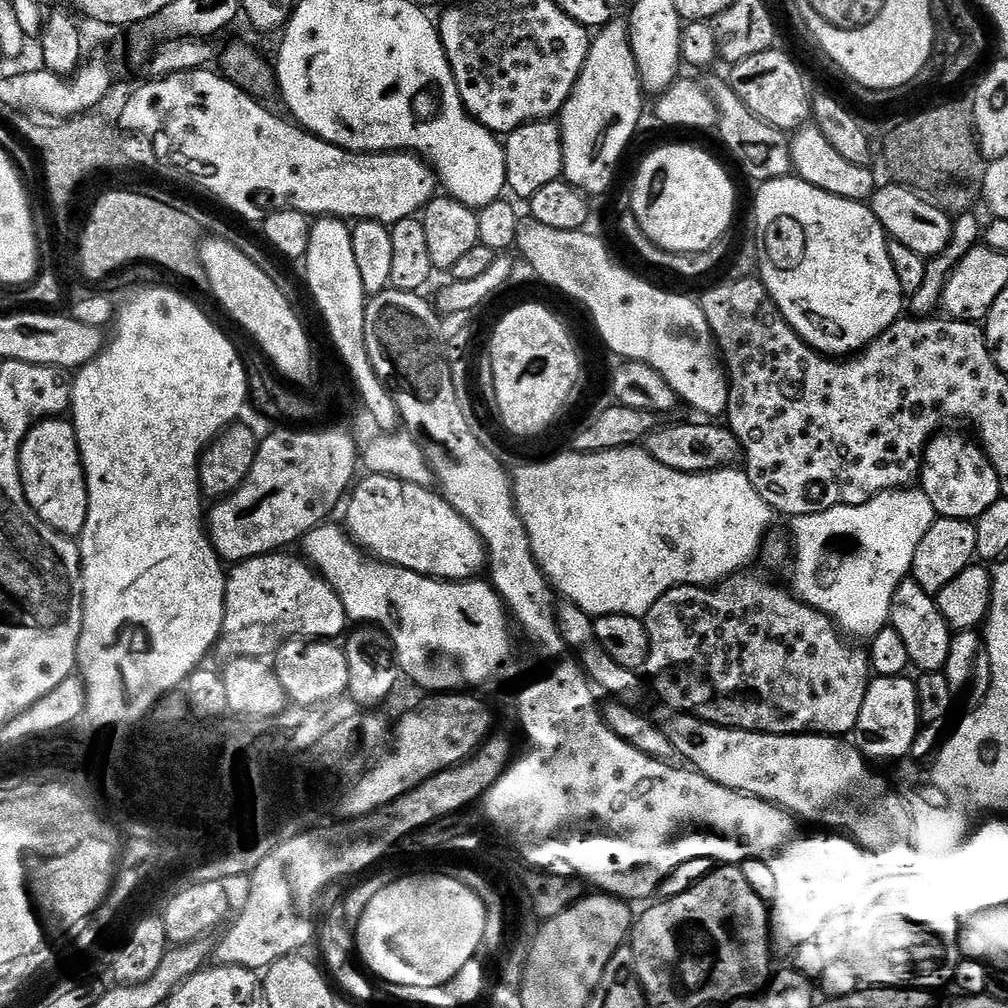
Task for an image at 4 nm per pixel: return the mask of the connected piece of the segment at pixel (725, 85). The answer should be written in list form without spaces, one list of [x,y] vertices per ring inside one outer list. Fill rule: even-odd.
[[[716,76],[712,81],[706,84],[708,95],[716,103],[716,108],[720,111],[718,121],[718,133],[724,139],[726,147],[732,151],[734,159],[740,163],[740,168],[755,182],[763,182],[766,180],[777,180],[783,176],[793,175],[792,166],[792,141],[789,133],[778,130],[774,126],[770,126],[762,118],[758,118],[746,105],[742,102],[742,98],[738,98],[738,94],[734,94],[731,83],[727,79],[724,80],[720,76]]]

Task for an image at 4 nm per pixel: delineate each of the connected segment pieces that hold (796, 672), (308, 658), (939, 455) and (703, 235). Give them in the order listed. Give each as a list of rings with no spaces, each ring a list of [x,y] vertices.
[[[752,570],[737,572],[727,580],[721,580],[715,586],[702,584],[680,584],[677,588],[666,590],[658,602],[648,611],[646,623],[648,626],[648,662],[646,665],[647,679],[650,688],[657,692],[669,705],[669,709],[678,712],[689,712],[691,716],[702,718],[711,724],[720,724],[724,728],[741,728],[747,732],[765,732],[775,736],[802,736],[805,734],[819,734],[822,736],[847,737],[855,733],[858,714],[862,714],[862,702],[866,698],[868,681],[870,679],[870,661],[868,653],[862,647],[855,648],[842,635],[835,620],[803,604],[787,587],[779,588],[760,576],[755,576]]]
[[[297,638],[287,640],[281,648],[274,653],[274,667],[278,674],[278,682],[282,682],[282,690],[286,690],[289,701],[295,704],[308,704],[304,706],[315,706],[317,704],[329,705],[333,700],[339,700],[348,691],[350,682],[350,666],[346,666],[346,654],[339,643],[326,640],[314,640],[311,638]]]
[[[952,430],[941,431],[928,441],[918,484],[926,494],[926,498],[930,498],[937,517],[945,516],[946,518],[958,518],[959,520],[974,522],[982,514],[986,514],[986,510],[990,510],[990,506],[994,506],[996,500],[1001,499],[1000,479],[996,473],[996,468],[990,462],[990,458],[984,453],[983,447],[971,435],[968,437],[963,436],[960,432],[948,431]]]
[[[668,144],[665,148],[656,148],[640,164],[640,169],[636,172],[636,181],[632,184],[632,204],[630,210],[636,215],[636,225],[644,231],[644,236],[650,238],[662,250],[671,252],[705,252],[707,248],[717,247],[721,243],[720,239],[728,232],[728,227],[732,224],[732,219],[736,216],[736,188],[732,185],[732,180],[728,177],[728,172],[711,156],[708,152],[703,152],[700,148],[695,148],[692,144]]]

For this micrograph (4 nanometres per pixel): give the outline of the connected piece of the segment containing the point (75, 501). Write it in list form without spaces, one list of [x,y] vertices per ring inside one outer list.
[[[67,419],[41,420],[28,431],[20,443],[20,477],[26,502],[30,502],[34,514],[64,536],[79,537],[88,517],[88,483],[80,460],[76,430]]]

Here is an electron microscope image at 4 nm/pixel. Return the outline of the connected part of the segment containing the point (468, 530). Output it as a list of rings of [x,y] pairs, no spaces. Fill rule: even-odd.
[[[368,474],[365,477],[361,484],[359,481],[351,489],[350,499],[347,501],[348,513],[345,514],[343,523],[348,535],[369,556],[387,560],[390,564],[414,570],[423,576],[434,576],[437,580],[475,580],[485,571],[488,551],[478,530],[474,530],[474,526],[470,526],[470,522],[466,522],[466,518],[462,518],[462,514],[458,514],[458,510],[454,510],[454,506],[450,506],[450,502],[439,491],[431,492],[424,484],[411,484],[396,476]]]

